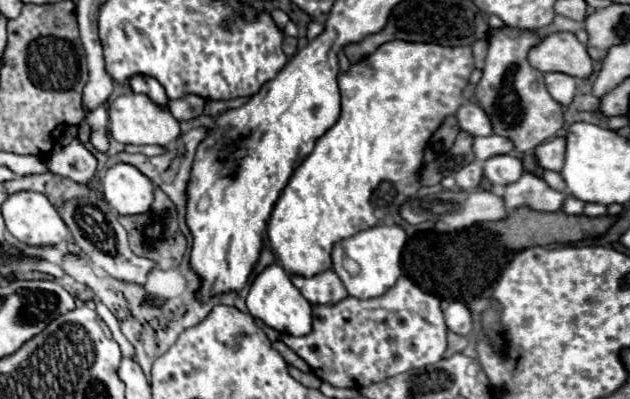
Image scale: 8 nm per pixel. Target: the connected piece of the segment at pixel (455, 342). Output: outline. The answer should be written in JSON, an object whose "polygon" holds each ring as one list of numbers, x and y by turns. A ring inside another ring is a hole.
{"polygon":[[449,332,449,346,447,346,447,352,445,356,453,356,457,352,463,352,463,348,469,344,469,340,465,336,457,336,455,332]]}

